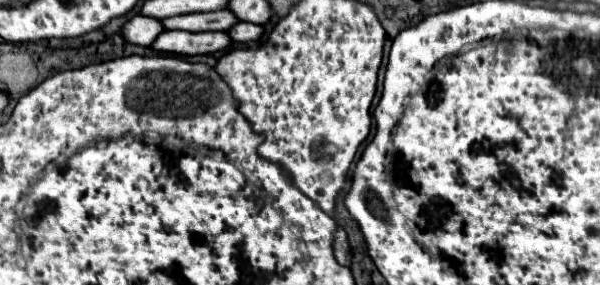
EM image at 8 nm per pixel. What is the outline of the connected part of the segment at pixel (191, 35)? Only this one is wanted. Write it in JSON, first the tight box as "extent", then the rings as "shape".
{"extent":[151,30,231,56],"shape":[[[167,30],[157,36],[155,44],[151,44],[157,52],[169,52],[179,56],[201,56],[223,50],[231,44],[227,32],[183,32],[183,30]]]}

